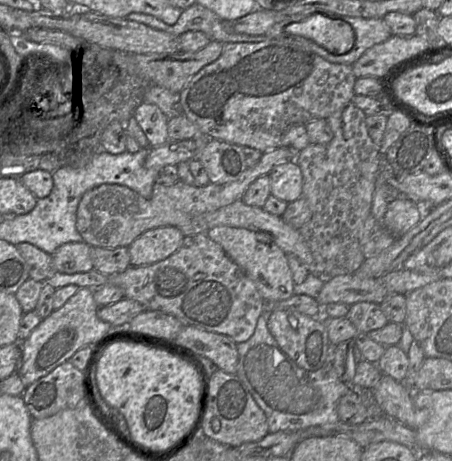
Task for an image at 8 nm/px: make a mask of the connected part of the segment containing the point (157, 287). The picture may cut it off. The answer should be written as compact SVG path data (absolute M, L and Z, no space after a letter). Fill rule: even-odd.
M207 234L185 236L180 248L166 259L148 266L129 266L114 275L104 275L95 269L75 274L55 272L47 281L55 289L73 284L93 290L112 284L120 287L124 296L142 304L147 310L162 311L175 316L184 326L192 325L210 332L224 334L235 343L248 340L257 320L264 312L265 300L253 281Z

